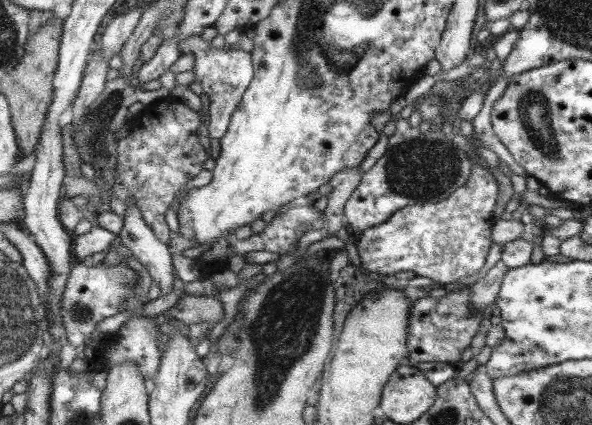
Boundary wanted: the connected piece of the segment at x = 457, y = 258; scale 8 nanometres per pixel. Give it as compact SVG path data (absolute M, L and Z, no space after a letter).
M475 166L461 189L436 204L407 206L393 213L384 224L369 228L355 242L361 267L381 275L415 272L431 278L437 286L456 286L459 278L478 274L484 268L489 246L493 243L493 210L499 184L493 174Z

